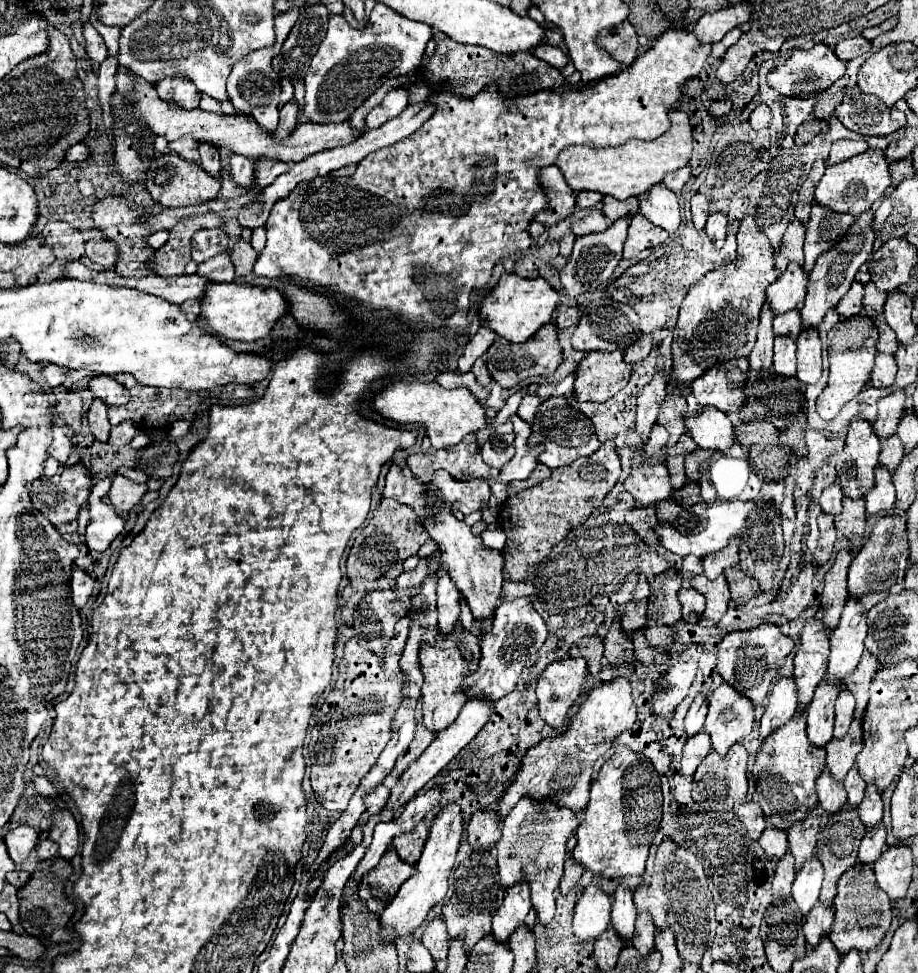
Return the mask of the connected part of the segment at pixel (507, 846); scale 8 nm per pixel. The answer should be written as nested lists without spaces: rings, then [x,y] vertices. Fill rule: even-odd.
[[[521,799],[503,821],[503,835],[495,845],[501,887],[509,889],[517,881],[527,881],[531,887],[531,903],[541,925],[549,923],[555,915],[555,895],[567,853],[565,843],[577,825],[579,821],[571,809],[545,801],[533,803],[533,799]]]

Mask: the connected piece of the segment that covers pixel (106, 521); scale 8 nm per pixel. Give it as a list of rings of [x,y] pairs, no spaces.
[[[109,477],[97,483],[97,487],[93,487],[93,495],[89,499],[91,521],[87,525],[85,545],[95,551],[105,551],[111,545],[111,541],[123,531],[123,519],[111,505],[101,501],[101,497],[107,491],[109,491]]]

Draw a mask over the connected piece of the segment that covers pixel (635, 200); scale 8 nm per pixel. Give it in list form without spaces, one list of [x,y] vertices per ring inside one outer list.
[[[611,195],[603,197],[603,213],[611,221],[627,217],[627,215],[635,215],[637,207],[639,207],[639,197],[629,197],[625,201],[617,201]]]

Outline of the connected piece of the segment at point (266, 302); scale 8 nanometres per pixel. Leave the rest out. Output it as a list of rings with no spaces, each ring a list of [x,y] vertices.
[[[209,283],[201,297],[199,321],[225,339],[257,341],[273,329],[275,321],[287,311],[287,301],[277,289],[241,285],[241,283]]]

